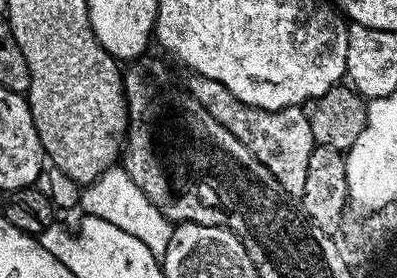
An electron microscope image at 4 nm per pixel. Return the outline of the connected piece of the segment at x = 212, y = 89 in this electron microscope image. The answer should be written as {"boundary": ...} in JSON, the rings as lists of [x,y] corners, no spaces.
{"boundary":[[[199,76],[191,80],[193,82],[187,83],[186,89],[195,96],[198,104],[202,104],[202,108],[206,108],[206,112],[210,112],[214,120],[230,128],[230,132],[234,132],[238,140],[242,140],[242,144],[246,144],[246,148],[250,148],[250,152],[254,152],[254,156],[258,156],[258,160],[262,160],[262,164],[270,168],[270,172],[286,193],[299,196],[302,187],[306,185],[306,167],[310,161],[310,152],[316,145],[310,132],[310,120],[306,120],[303,109],[299,106],[287,106],[281,110],[254,108],[238,100],[238,96],[230,92],[230,88],[222,88],[218,80]]]}

